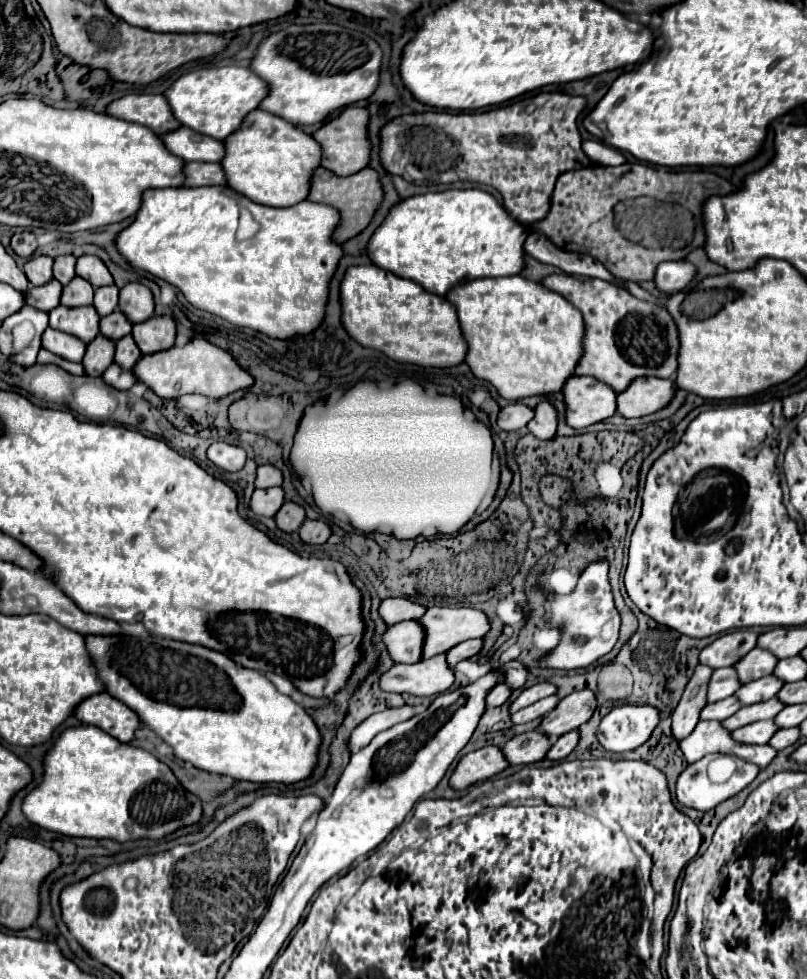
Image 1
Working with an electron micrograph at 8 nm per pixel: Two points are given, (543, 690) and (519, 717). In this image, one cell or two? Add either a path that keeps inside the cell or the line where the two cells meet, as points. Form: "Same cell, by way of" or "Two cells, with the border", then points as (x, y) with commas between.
Two cells, with the border (510, 714), (514, 714), (543, 698), (555, 695)

